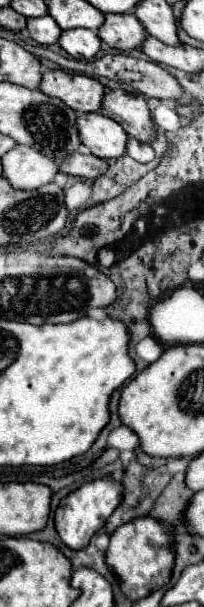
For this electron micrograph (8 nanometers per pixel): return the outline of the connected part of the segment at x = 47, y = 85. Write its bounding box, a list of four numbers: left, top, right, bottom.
[39,69,105,113]

